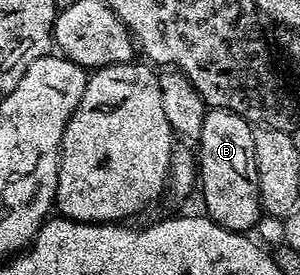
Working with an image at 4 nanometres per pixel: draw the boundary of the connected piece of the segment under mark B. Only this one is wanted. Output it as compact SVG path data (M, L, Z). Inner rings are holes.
M208 108L197 142L197 189L203 192L206 216L231 233L254 230L261 216L252 132L251 122L241 115Z

